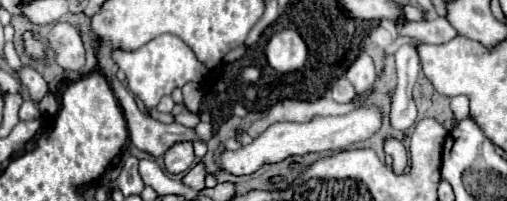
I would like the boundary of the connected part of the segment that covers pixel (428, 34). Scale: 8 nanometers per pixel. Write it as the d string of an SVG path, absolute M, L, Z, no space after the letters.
M396 18L398 36L418 38L428 44L444 44L458 36L458 32L448 24L446 18L432 18L428 22L408 22L404 18Z

